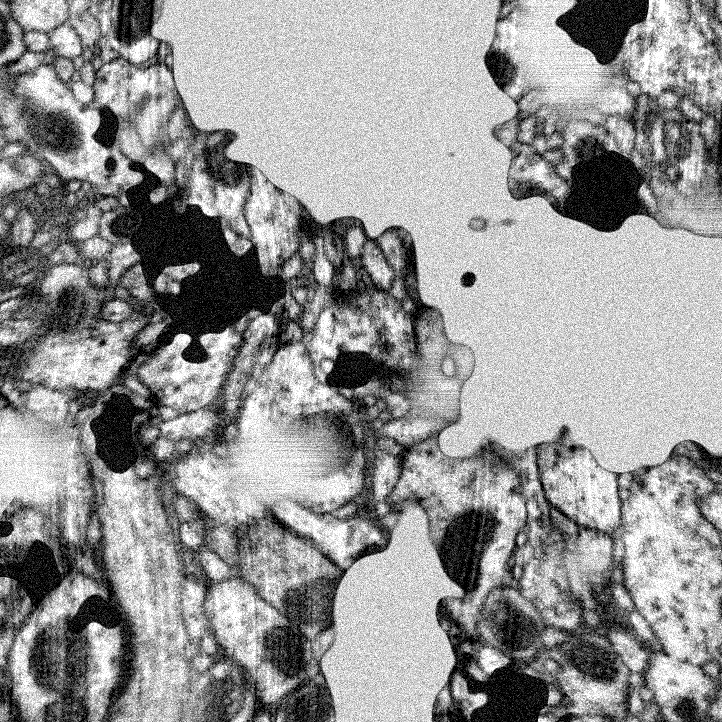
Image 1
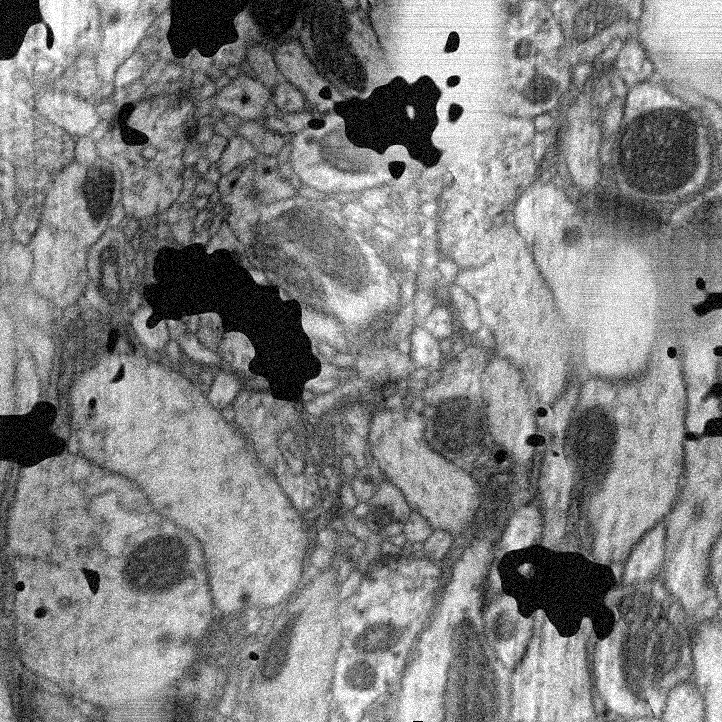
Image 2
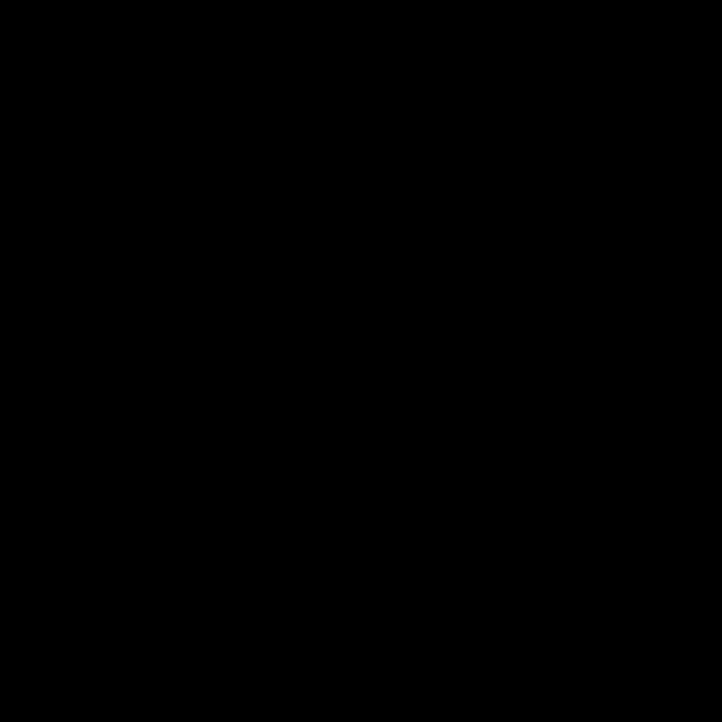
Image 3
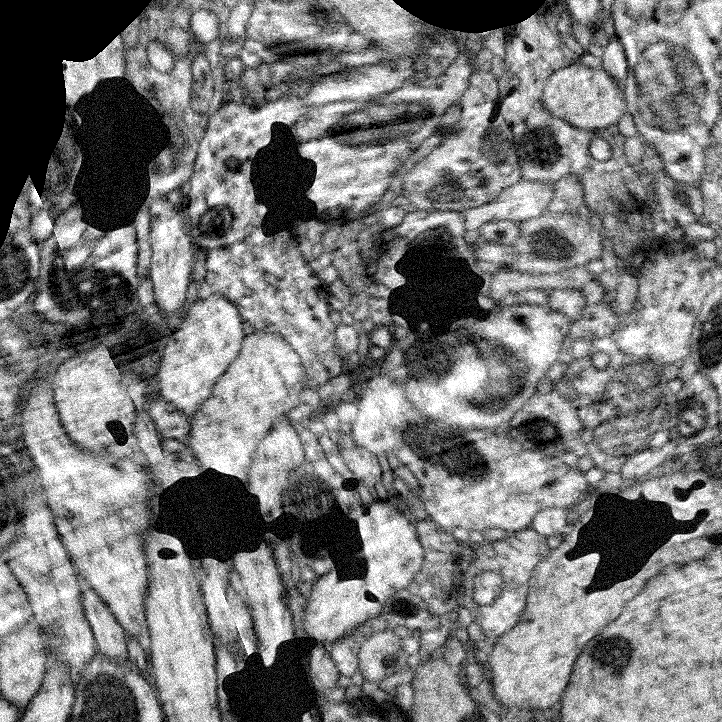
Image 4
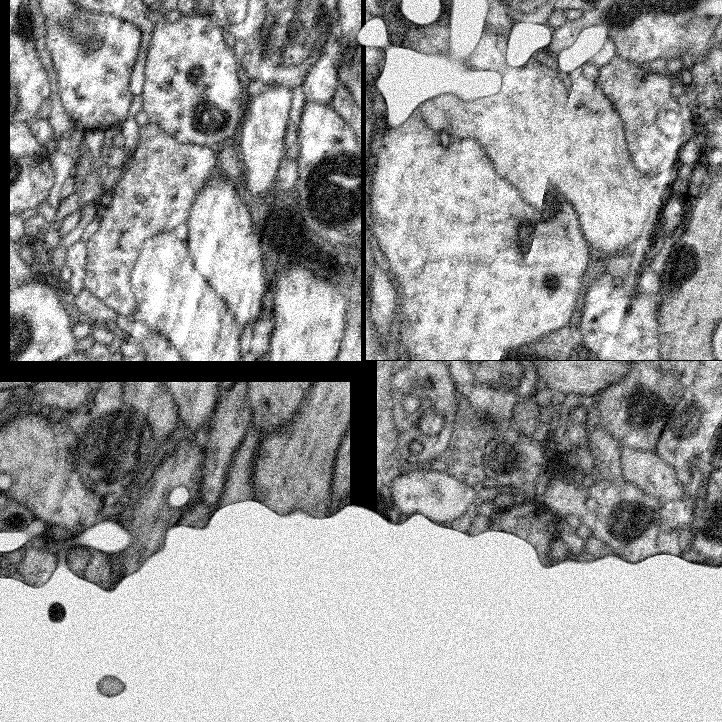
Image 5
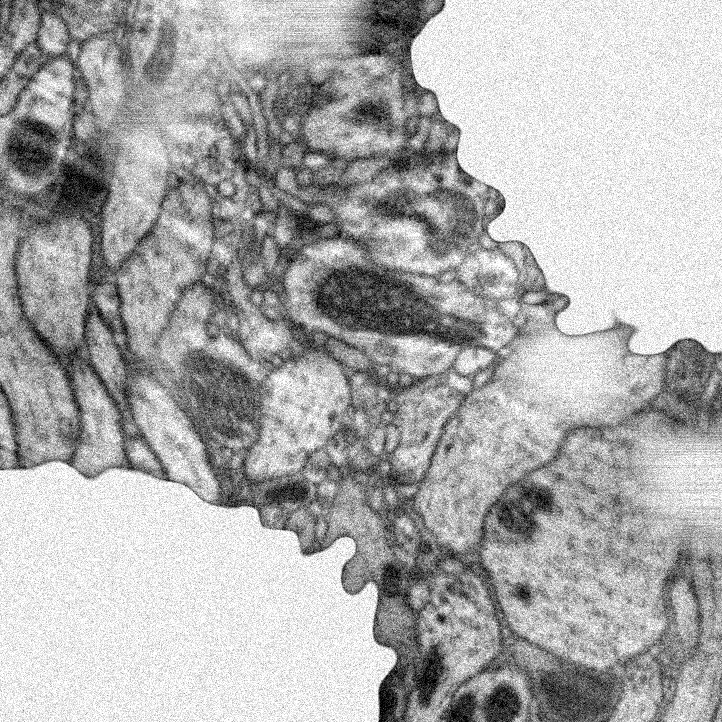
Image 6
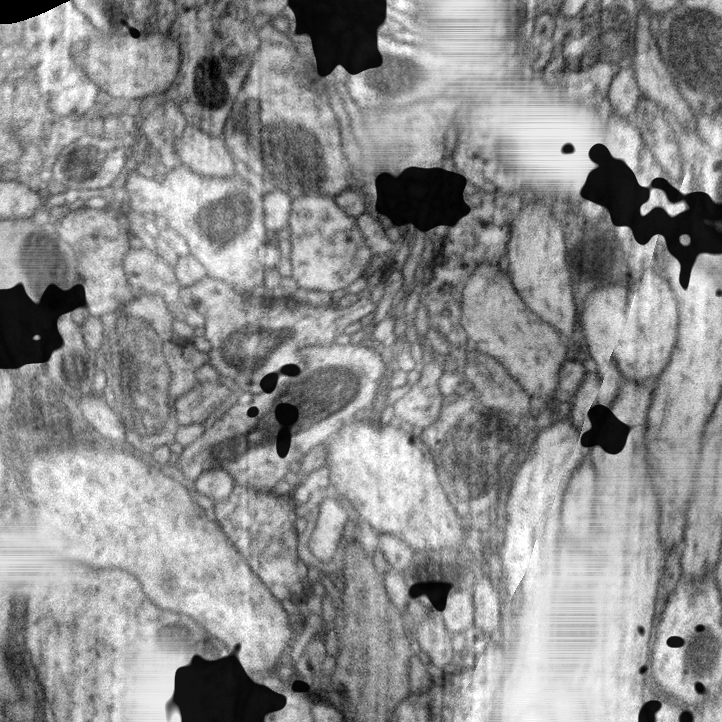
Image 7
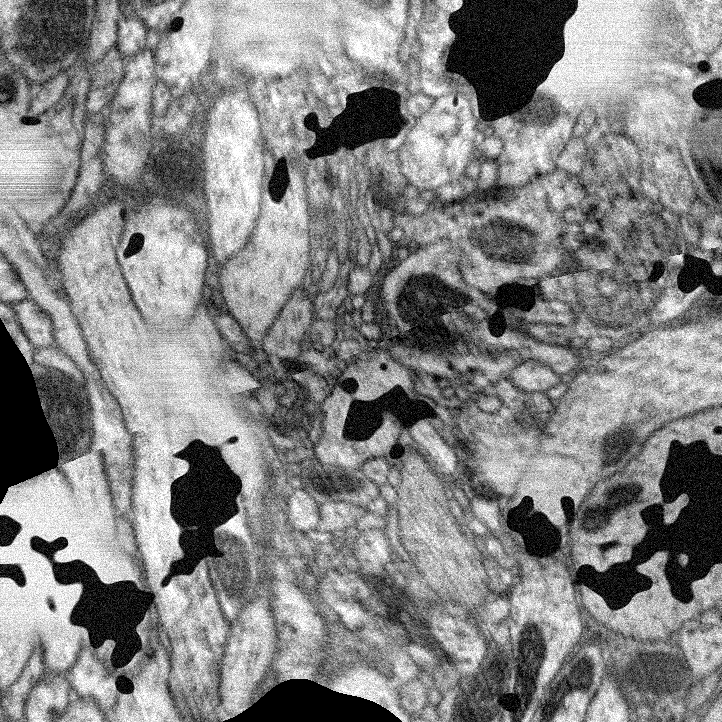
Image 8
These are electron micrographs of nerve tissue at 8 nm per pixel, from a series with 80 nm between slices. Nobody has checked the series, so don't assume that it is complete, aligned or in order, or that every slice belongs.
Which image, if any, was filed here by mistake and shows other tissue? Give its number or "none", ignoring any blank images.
1

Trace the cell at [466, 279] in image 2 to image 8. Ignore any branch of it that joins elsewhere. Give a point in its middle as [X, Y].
[254, 289]

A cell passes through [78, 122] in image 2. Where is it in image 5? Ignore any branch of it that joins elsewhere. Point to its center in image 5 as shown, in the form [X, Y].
[427, 494]

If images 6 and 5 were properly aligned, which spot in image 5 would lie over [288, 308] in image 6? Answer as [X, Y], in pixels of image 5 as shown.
[59, 341]

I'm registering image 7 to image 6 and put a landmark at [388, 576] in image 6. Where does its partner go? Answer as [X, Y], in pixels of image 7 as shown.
[345, 692]

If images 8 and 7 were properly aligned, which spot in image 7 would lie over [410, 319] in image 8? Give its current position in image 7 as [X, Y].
[341, 399]

